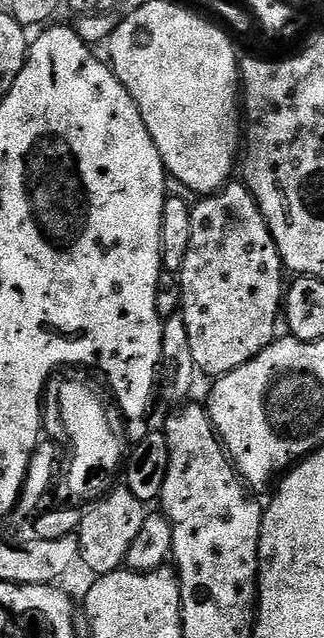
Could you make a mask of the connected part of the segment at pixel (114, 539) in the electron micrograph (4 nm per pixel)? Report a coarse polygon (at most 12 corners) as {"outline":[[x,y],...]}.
{"outline":[[128,488],[105,492],[80,521],[92,575],[127,562],[150,516]]}

